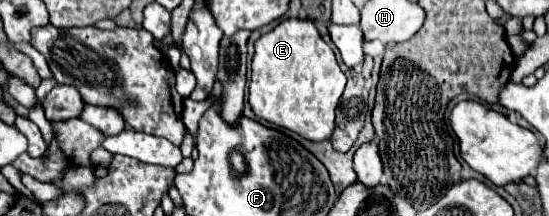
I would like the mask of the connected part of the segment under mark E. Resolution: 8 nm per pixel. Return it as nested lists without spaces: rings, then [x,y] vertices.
[[[300,19],[282,21],[276,29],[272,29],[270,33],[262,35],[256,41],[256,53],[252,59],[252,79],[248,87],[248,103],[256,117],[266,119],[288,131],[294,131],[308,141],[326,141],[332,137],[332,131],[336,127],[334,111],[344,91],[344,85],[346,75],[340,71],[332,49],[322,41],[312,21],[300,21]]]

